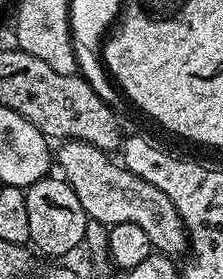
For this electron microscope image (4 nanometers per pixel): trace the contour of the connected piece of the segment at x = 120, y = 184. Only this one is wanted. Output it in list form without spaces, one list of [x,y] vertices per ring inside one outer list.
[[[66,140],[60,147],[55,152],[56,167],[61,167],[60,175],[73,187],[75,194],[79,194],[79,202],[90,221],[97,223],[98,220],[104,226],[135,222],[135,226],[145,231],[154,249],[170,258],[184,257],[190,251],[183,218],[179,210],[175,210],[175,202],[171,202],[159,186],[151,186],[151,182],[131,174],[124,164],[111,158],[110,153],[82,140]]]

